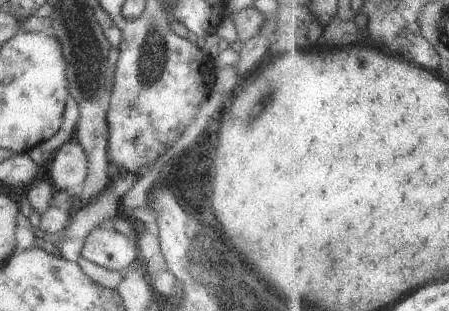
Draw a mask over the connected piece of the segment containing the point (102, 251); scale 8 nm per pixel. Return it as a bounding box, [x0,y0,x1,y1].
[80,224,137,271]

